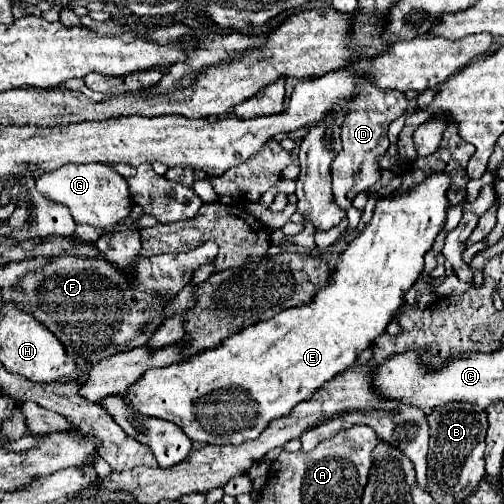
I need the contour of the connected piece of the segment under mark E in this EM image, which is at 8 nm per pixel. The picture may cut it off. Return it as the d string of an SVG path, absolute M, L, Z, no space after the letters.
M436 172L406 192L394 192L380 198L374 206L372 220L340 254L330 282L318 290L312 302L292 306L270 320L252 324L250 328L226 338L218 348L198 352L166 368L146 370L138 382L126 390L126 404L132 406L136 414L174 422L194 442L222 446L254 440L268 422L286 416L298 402L310 400L310 396L328 380L350 368L356 362L358 352L366 350L374 338L386 330L388 322L404 302L402 296L418 280L424 268L424 254L432 248L438 232L444 228L446 210L450 206L446 198L448 188L450 176Z

